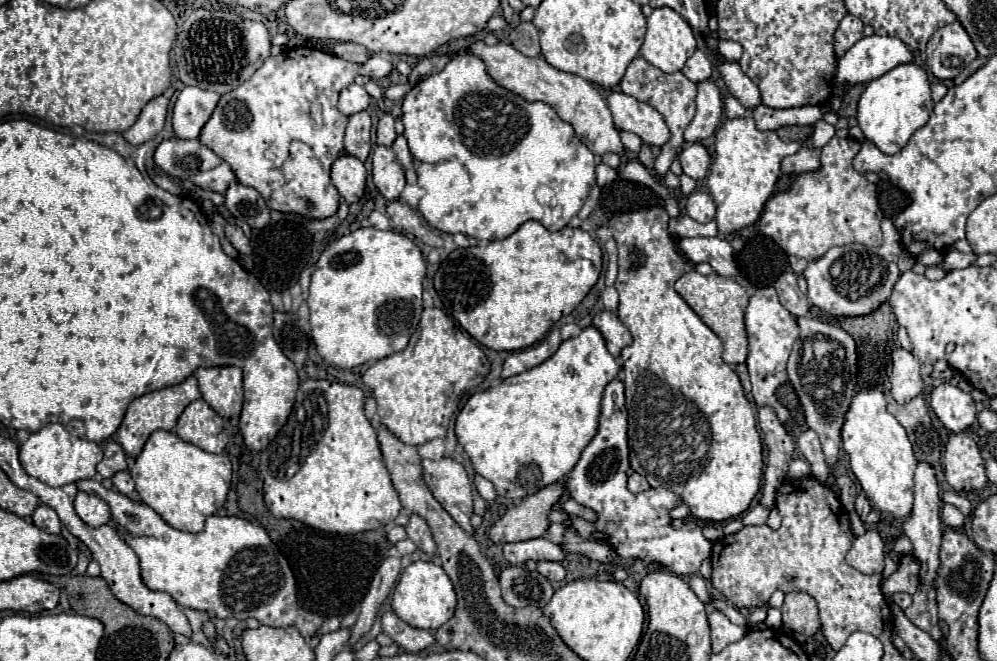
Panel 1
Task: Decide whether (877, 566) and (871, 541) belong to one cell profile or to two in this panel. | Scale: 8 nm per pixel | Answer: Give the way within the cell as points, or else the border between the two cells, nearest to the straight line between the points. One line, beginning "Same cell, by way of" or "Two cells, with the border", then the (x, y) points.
Same cell, by way of (876, 553)

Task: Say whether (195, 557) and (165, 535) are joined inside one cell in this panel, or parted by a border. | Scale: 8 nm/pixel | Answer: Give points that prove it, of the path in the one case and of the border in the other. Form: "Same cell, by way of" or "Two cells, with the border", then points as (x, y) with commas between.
Same cell, by way of (181, 557)

